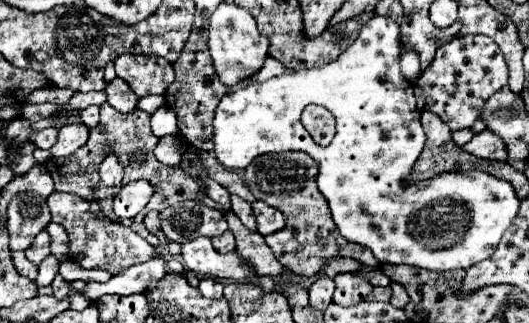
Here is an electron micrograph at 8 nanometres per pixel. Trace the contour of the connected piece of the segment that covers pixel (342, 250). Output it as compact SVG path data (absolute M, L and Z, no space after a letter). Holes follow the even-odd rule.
M300 151L262 155L258 157L254 167L248 167L244 171L244 181L248 189L254 193L254 197L282 211L286 219L284 229L266 237L266 245L272 249L274 257L280 263L284 263L284 267L302 271L306 275L318 275L324 269L326 261L330 261L332 257L352 257L366 267L376 267L378 261L370 253L370 249L342 239L338 231L332 231L332 221L328 213L318 213L320 207L316 205L316 201L326 199L318 191L316 177L318 177L318 163L310 155ZM332 249L336 253L332 253Z

